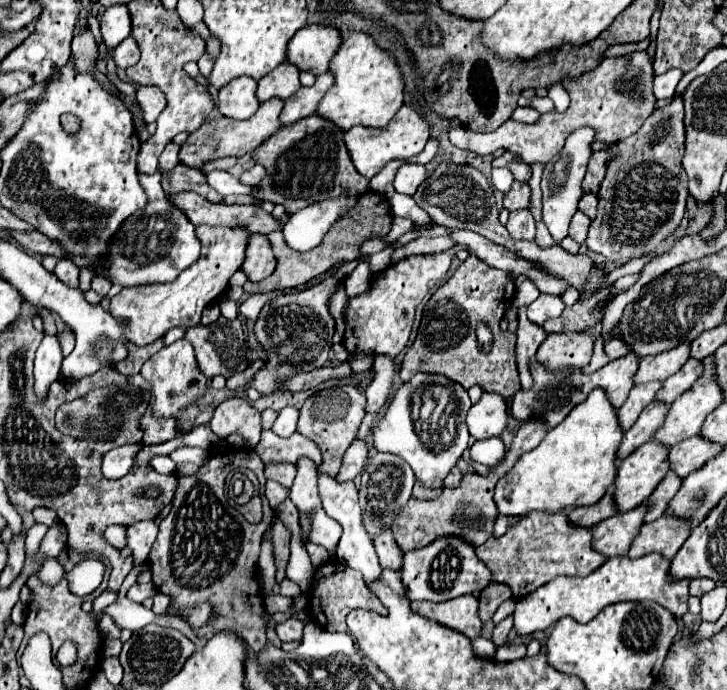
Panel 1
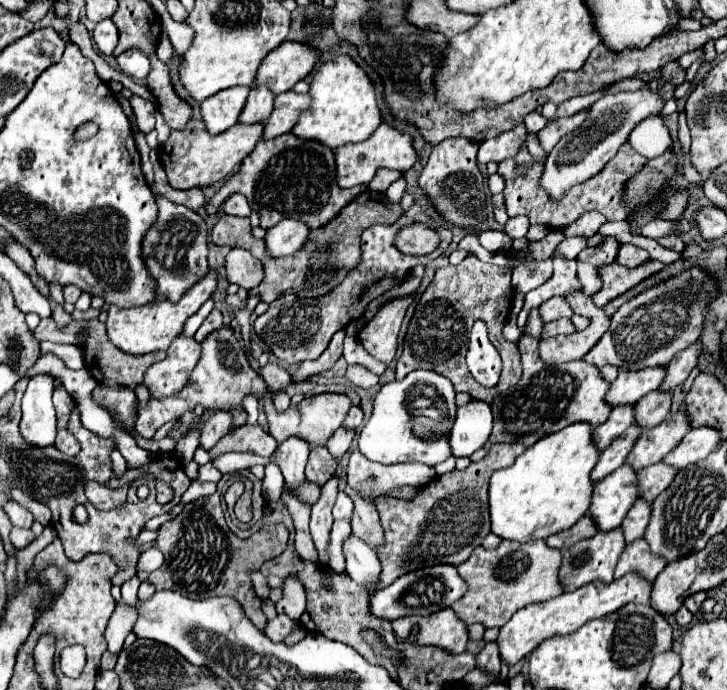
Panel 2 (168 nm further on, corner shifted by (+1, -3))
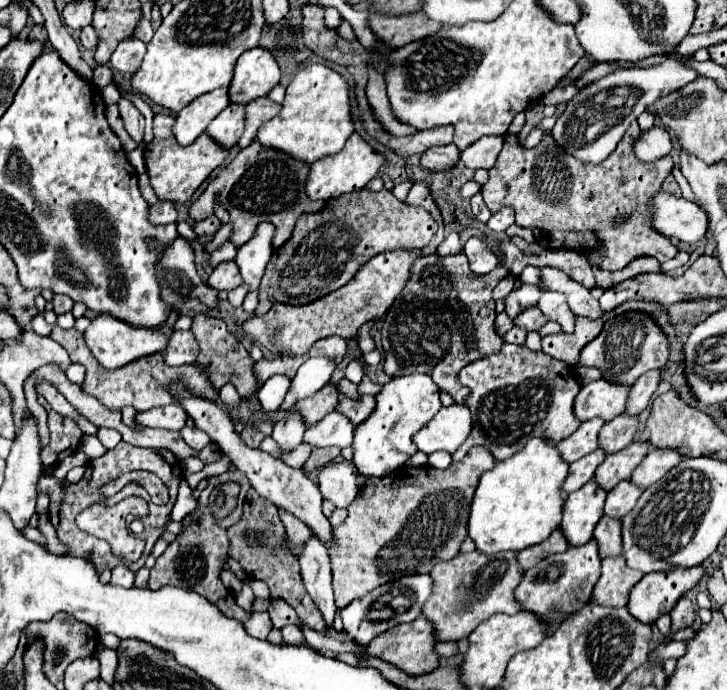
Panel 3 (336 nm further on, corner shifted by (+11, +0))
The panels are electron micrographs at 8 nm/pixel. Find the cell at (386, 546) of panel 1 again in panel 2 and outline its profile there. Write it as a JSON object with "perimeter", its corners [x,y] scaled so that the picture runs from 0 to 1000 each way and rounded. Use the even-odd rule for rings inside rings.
{"perimeter":[[[480,704],[475,707],[475,713],[486,722],[488,728],[488,745],[486,745],[486,774],[494,777],[502,788],[510,788],[510,794],[524,794],[527,791],[527,765],[521,759],[521,745],[516,730],[502,728],[488,710],[483,710]]]}

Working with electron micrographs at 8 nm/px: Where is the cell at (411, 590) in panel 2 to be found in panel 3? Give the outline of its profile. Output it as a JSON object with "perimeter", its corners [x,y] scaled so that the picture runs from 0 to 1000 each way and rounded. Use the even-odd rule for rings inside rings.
{"perimeter":[[[560,833],[560,836],[552,836],[546,842],[538,842],[538,845],[530,845],[519,854],[513,854],[508,862],[483,871],[469,886],[475,917],[494,935],[505,938],[508,929],[513,929],[513,923],[519,923],[519,917],[530,917],[530,914],[541,912],[543,906],[563,903],[571,894],[576,894],[582,874],[593,862],[593,851],[596,851],[596,845],[593,845],[590,833]]]}

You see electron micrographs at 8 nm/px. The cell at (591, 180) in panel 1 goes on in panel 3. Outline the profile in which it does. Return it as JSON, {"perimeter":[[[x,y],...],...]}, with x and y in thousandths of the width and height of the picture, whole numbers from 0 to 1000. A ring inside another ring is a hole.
{"perimeter":[[[871,175],[865,181],[857,204],[849,210],[849,216],[824,239],[816,236],[799,236],[791,233],[791,228],[783,228],[766,207],[761,207],[758,193],[752,190],[747,204],[736,216],[717,216],[714,204],[703,196],[695,201],[695,213],[678,239],[673,245],[673,262],[662,271],[662,283],[667,288],[667,297],[684,309],[689,300],[706,300],[708,303],[708,323],[714,329],[725,329],[733,335],[736,349],[750,358],[750,361],[788,361],[796,367],[810,367],[818,361],[829,361],[829,372],[824,378],[824,387],[832,393],[851,393],[865,378],[876,372],[901,372],[906,381],[926,375],[933,367],[933,359],[923,355],[917,343],[904,338],[893,326],[893,312],[890,312],[890,297],[898,280],[909,274],[909,265],[926,245],[926,230],[912,228],[898,236],[884,236],[876,230],[871,222],[871,207],[879,199],[879,181]],[[857,317],[854,326],[846,329],[846,320]]]}

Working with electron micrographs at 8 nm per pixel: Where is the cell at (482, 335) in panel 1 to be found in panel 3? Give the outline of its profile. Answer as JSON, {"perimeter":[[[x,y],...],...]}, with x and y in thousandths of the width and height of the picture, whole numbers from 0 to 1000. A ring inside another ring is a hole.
{"perimeter":[[[692,497],[686,512],[645,526],[631,541],[631,549],[637,558],[642,558],[648,564],[645,575],[637,584],[645,587],[645,596],[651,599],[651,622],[648,622],[645,633],[640,636],[640,642],[634,645],[634,651],[620,657],[623,668],[634,668],[642,659],[642,654],[653,645],[667,648],[681,662],[681,668],[695,668],[703,659],[708,659],[711,654],[717,654],[719,645],[733,633],[744,633],[758,642],[769,642],[799,616],[788,599],[788,578],[794,575],[794,570],[799,564],[788,543],[788,535],[783,529],[755,517],[752,512],[733,512],[725,503]]]}

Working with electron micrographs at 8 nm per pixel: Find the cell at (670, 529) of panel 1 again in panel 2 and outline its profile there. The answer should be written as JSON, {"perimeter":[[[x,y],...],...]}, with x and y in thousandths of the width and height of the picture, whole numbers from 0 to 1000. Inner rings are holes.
{"perimeter":[[[879,780],[873,788],[862,788],[860,800],[851,809],[851,817],[846,823],[846,838],[854,838],[862,829],[879,829],[893,841],[901,841],[904,832],[915,823],[917,812],[912,806],[901,806],[895,794],[890,794],[890,783]]]}

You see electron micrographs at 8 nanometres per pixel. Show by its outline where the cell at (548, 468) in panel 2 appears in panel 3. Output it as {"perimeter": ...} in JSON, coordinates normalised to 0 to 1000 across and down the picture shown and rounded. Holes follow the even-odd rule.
{"perimeter":[[[733,636],[719,648],[719,654],[664,686],[642,755],[642,775],[651,781],[653,796],[662,801],[717,799],[750,784],[772,758],[772,703],[780,683],[783,671],[769,662],[761,642]]]}

